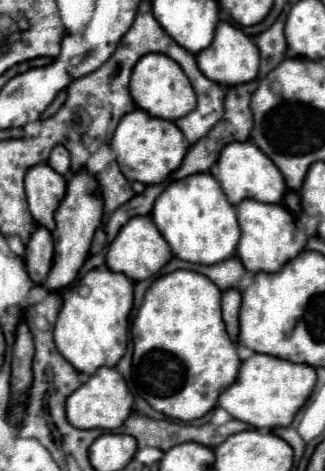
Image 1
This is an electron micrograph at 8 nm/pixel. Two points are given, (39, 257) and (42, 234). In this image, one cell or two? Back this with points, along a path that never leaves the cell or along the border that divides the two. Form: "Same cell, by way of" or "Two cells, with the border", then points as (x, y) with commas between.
Same cell, by way of (36, 246)

